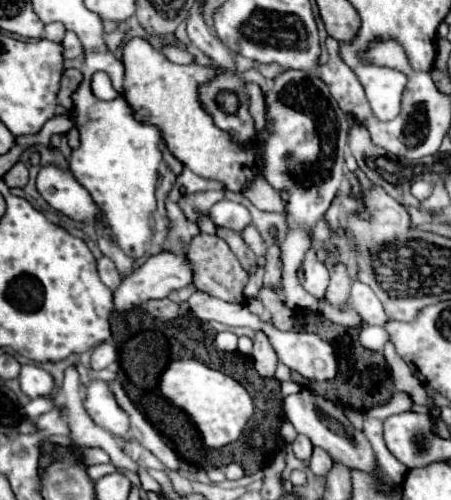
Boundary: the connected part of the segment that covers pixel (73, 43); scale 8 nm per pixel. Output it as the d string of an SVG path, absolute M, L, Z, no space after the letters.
M66 32L62 44L64 44L64 50L66 50L66 58L78 58L78 56L82 56L82 52L84 52L84 50L82 50L82 42L80 42L78 36L72 34L72 32Z

